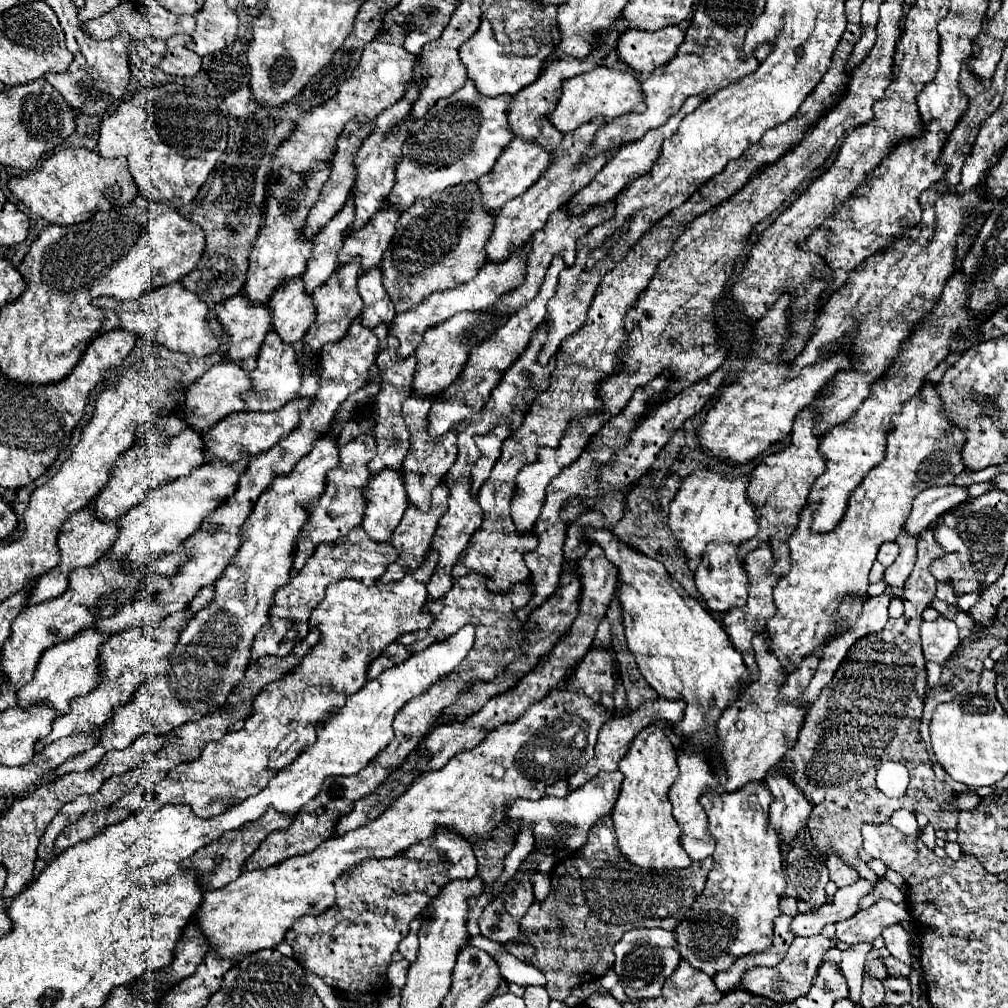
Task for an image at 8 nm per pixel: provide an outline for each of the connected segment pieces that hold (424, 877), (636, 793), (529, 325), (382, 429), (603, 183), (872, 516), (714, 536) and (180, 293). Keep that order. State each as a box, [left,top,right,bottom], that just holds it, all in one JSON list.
[[285,836,477,994],[611,724,691,870],[429,256,567,438],[369,332,415,474],[569,94,707,212],[767,382,967,672],[669,468,757,572],[93,282,221,358]]

